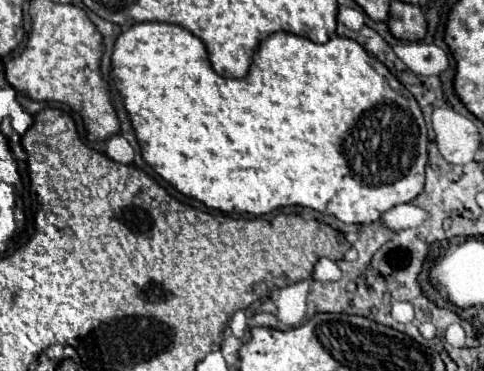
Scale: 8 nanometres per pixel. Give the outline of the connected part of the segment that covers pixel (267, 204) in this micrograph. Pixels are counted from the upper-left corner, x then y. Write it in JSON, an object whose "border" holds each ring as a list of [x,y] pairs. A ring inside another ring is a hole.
{"border":[[[137,23],[119,35],[115,51],[113,51],[113,73],[111,73],[117,91],[123,97],[125,109],[129,111],[133,129],[137,133],[137,141],[141,145],[143,159],[177,191],[183,195],[195,197],[207,207],[225,211],[225,213],[251,213],[265,215],[279,207],[301,205],[315,209],[319,213],[335,215],[343,223],[377,223],[385,211],[399,203],[413,201],[425,183],[425,163],[427,163],[427,127],[423,121],[423,113],[415,101],[415,97],[401,87],[399,79],[379,59],[369,55],[357,41],[347,37],[331,37],[325,45],[313,43],[305,37],[293,33],[273,33],[267,37],[251,65],[251,71],[243,79],[225,79],[217,75],[211,67],[207,49],[199,37],[191,31],[171,25],[171,23]]]}

